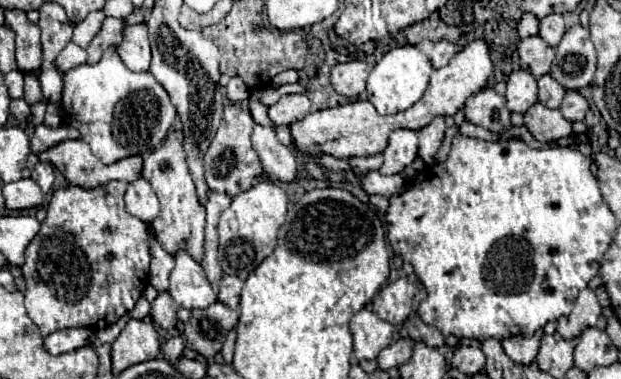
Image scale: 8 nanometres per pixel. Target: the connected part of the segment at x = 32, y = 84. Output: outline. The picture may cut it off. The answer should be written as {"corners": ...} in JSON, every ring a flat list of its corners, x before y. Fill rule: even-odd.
{"corners":[[25,71,23,77,25,77,25,101,29,105,41,101,43,95,41,95,41,87,39,87,39,77,33,71]]}

